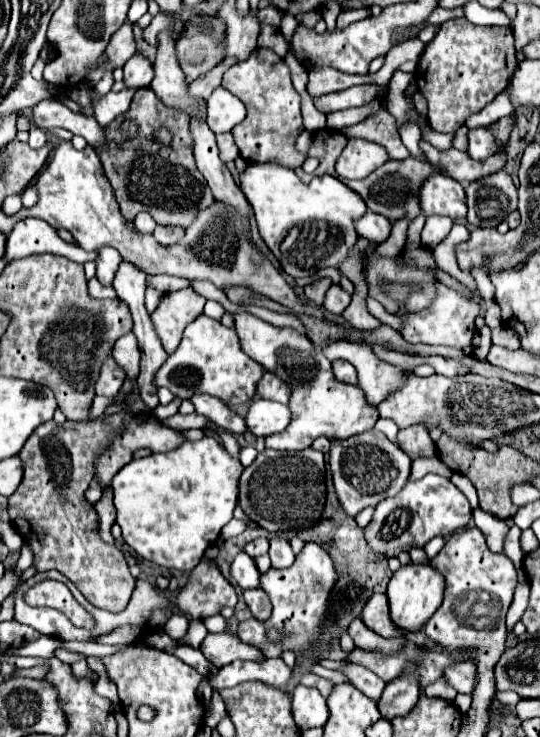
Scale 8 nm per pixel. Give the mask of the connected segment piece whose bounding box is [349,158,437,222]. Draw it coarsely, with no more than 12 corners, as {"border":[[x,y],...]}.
{"border":[[389,160],[363,180],[349,180],[389,222],[417,218],[429,162]]}

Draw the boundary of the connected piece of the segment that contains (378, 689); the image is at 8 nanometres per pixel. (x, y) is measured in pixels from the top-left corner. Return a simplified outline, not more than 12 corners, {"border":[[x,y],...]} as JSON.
{"border":[[359,664],[341,672],[357,690],[379,700],[385,682]]}

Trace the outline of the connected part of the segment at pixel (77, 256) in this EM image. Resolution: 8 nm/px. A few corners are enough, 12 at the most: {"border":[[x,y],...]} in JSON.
{"border":[[25,218],[7,236],[3,258],[43,252],[81,264],[97,250],[63,242],[39,218]]}

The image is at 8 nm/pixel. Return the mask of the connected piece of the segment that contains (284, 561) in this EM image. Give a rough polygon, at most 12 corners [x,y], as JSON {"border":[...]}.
{"border":[[283,536],[271,538],[273,568],[289,568],[295,560]]}

